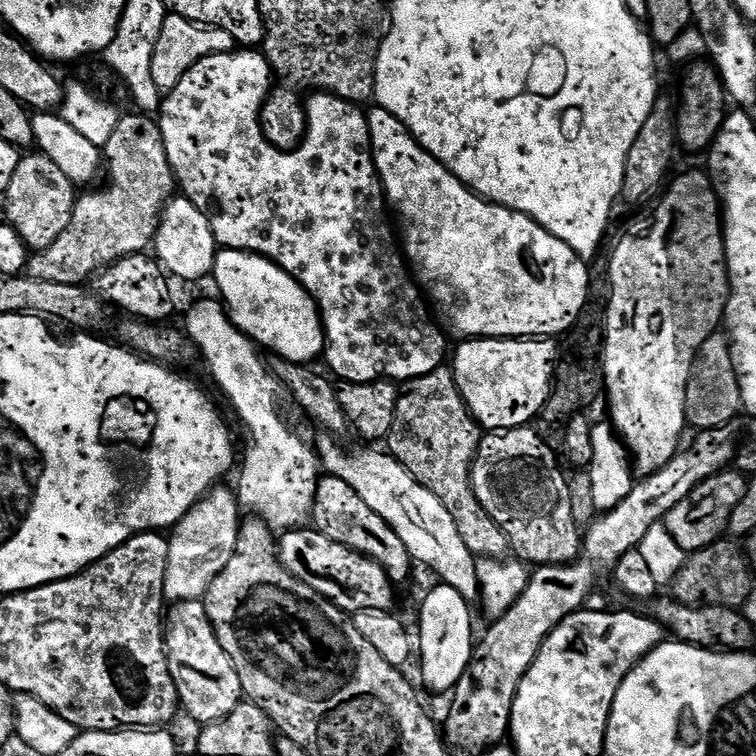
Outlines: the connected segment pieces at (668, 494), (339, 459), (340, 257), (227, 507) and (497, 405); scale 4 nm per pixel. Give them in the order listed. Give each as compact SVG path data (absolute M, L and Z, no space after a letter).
M732 426L703 429L697 435L700 437L689 448L687 445L683 450L677 452L672 461L666 466L662 466L662 470L633 483L630 494L626 494L626 498L622 498L622 502L618 502L618 506L614 506L614 510L597 515L596 519L587 525L582 536L580 555L571 564L545 564L537 567L529 575L528 585L522 590L522 594L516 599L514 606L510 606L510 610L506 610L504 616L495 617L491 621L492 629L481 640L479 637L478 643L472 650L472 661L466 666L462 678L456 683L456 687L451 693L452 709L448 712L448 732L446 728L446 740L451 747L453 744L456 748L465 748L468 752L476 752L479 748L487 750L505 743L512 726L512 707L516 691L522 678L530 670L538 650L544 645L544 639L567 616L581 611L587 605L584 603L587 602L592 587L599 582L600 576L606 575L607 572L609 575L615 569L618 558L622 558L622 554L637 551L642 538L646 538L648 531L655 524L661 523L668 512L674 510L674 506L678 506L678 502L682 502L682 498L686 498L686 494L693 492L702 481L709 480L711 476L717 476L718 473L725 471L735 461L738 443L736 444L734 429L735 427Z
M320 434L314 440L314 451L329 476L342 478L374 514L378 514L402 538L406 550L412 555L417 565L425 564L432 572L440 575L445 584L454 586L462 598L475 601L480 594L480 583L476 577L477 557L466 550L466 542L462 542L462 534L458 534L458 526L454 526L454 518L450 518L450 510L426 490L426 486L409 474L403 466L387 451L381 452L347 452L332 434Z
M237 50L214 54L202 58L202 62L198 62L193 68L186 70L182 82L178 82L178 86L174 86L174 90L170 90L163 97L158 113L162 142L166 146L166 158L170 162L172 173L176 175L179 191L187 196L190 202L194 202L194 206L198 206L198 210L202 210L202 214L206 214L216 243L221 249L236 248L239 252L254 252L257 256L273 260L279 268L286 270L286 274L293 276L312 296L312 301L320 309L320 319L324 322L322 356L325 361L328 359L329 370L327 369L327 371L337 381L346 384L361 384L375 380L407 382L422 374L430 374L445 363L449 348L447 342L444 341L443 334L436 329L437 321L434 319L417 281L410 275L409 265L402 255L402 248L394 235L393 225L392 228L388 225L389 213L386 211L384 185L381 184L380 176L376 173L376 163L372 161L372 135L368 129L367 115L357 105L351 104L349 100L327 94L309 95L312 97L308 100L308 133L306 131L303 133L299 148L283 152L280 148L275 148L264 137L264 131L260 125L260 111L263 110L264 101L267 100L268 93L272 91L273 87L273 70L263 51L260 50Z
M217 486L202 497L190 511L176 523L167 537L168 561L164 598L168 602L181 600L203 601L210 582L222 574L226 562L234 558L242 523L242 509L237 493L225 486Z
M468 338L460 343L464 344L457 346L456 353L454 348L450 356L452 376L481 429L503 430L531 425L552 392L558 363L557 341L552 338Z

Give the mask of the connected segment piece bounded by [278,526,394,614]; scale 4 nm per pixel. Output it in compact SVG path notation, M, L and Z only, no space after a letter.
M312 526L285 531L278 540L280 564L298 582L306 582L310 590L322 594L332 604L349 614L362 610L389 610L394 585L381 564L323 536Z

